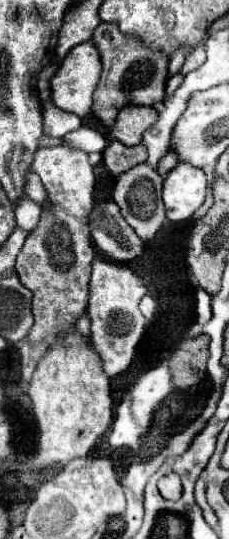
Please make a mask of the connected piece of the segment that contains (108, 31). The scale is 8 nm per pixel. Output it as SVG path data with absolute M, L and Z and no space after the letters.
M100 23L92 35L92 43L100 51L102 59L102 77L94 91L94 105L92 113L106 125L112 127L116 121L116 97L118 97L118 111L128 105L154 105L164 99L164 87L166 87L166 71L168 71L168 59L158 55L158 51L144 49L142 43L138 43L134 37L124 35L118 31L114 23Z

